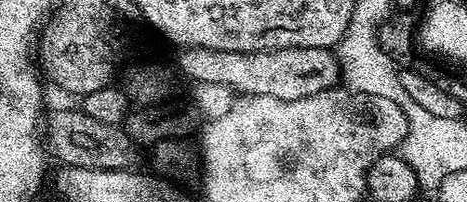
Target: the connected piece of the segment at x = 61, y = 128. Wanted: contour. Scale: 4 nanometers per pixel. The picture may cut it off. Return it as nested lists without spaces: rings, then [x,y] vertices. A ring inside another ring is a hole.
[[[81,109],[54,111],[48,115],[44,119],[44,147],[51,156],[54,154],[59,159],[59,164],[80,169],[109,171],[125,171],[133,164],[130,162],[134,159],[136,144],[121,126],[104,125],[101,121],[88,117],[88,113]]]

